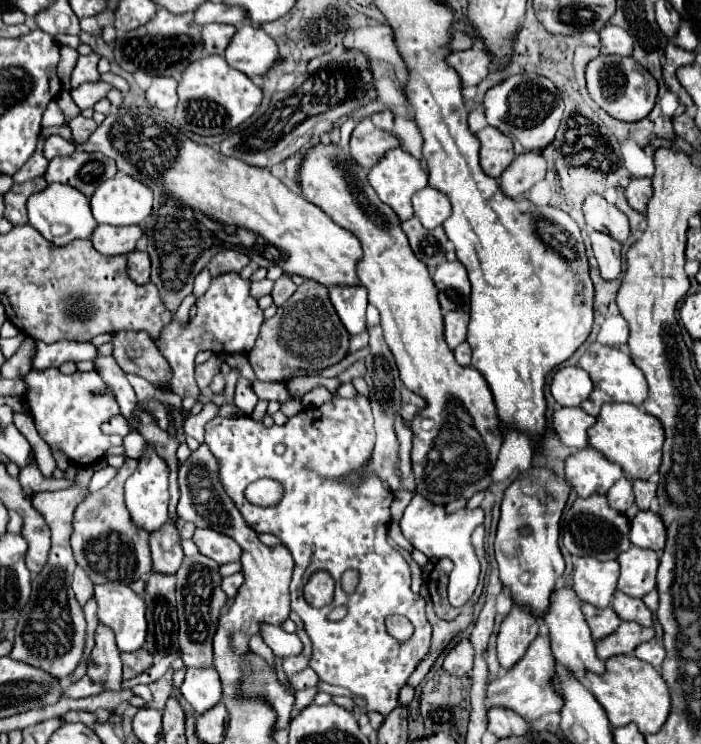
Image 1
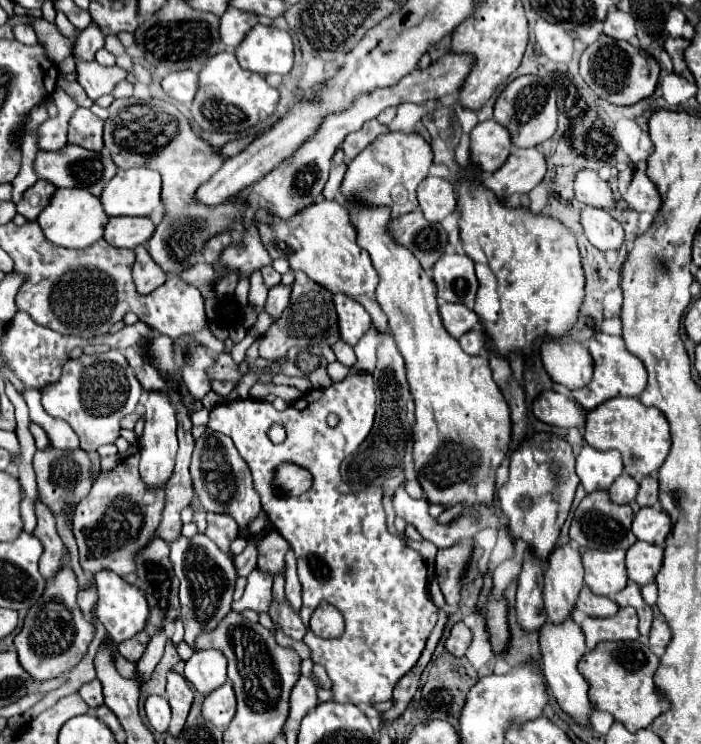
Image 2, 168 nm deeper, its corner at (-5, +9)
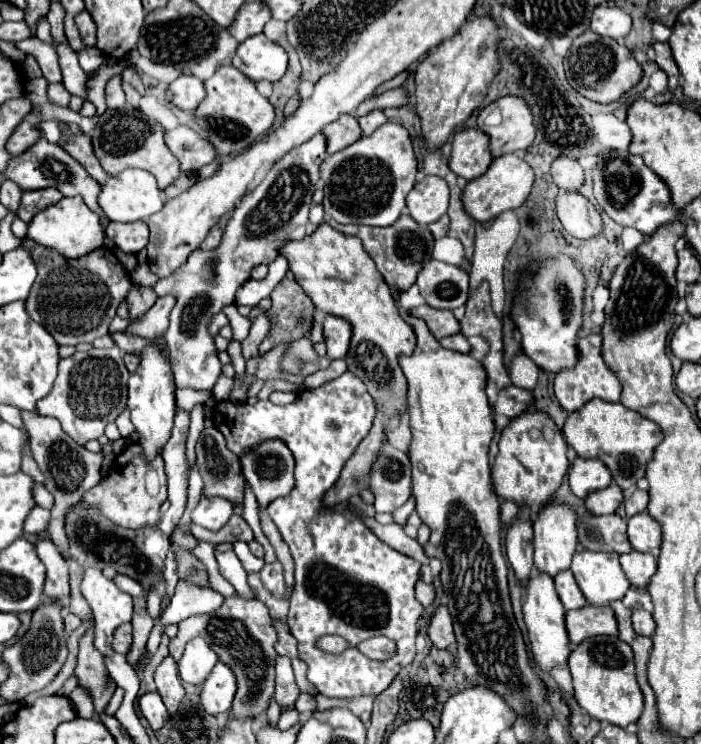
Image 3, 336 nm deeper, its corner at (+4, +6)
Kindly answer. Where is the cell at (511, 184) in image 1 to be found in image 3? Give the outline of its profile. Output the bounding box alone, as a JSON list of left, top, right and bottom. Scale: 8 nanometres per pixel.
[462,154,534,222]

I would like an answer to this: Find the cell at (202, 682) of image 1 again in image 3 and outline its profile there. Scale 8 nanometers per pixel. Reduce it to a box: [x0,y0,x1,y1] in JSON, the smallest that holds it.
[178,638,218,686]

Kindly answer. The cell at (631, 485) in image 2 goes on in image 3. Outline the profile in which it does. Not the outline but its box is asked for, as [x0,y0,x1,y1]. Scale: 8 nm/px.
[586,484,624,514]

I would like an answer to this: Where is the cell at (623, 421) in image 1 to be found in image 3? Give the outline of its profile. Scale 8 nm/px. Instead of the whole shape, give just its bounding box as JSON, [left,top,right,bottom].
[562,398,662,490]

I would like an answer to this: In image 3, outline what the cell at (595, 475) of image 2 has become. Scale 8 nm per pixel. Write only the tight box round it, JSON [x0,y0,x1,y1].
[570,458,612,498]

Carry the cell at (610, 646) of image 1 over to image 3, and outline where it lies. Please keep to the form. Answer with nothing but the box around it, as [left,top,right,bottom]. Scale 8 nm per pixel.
[566,606,618,644]

